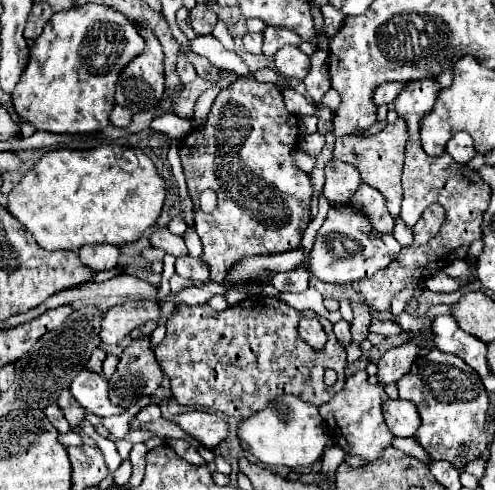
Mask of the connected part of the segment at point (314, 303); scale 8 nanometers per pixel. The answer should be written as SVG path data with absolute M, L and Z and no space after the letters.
M307 288L305 292L299 292L299 294L293 294L293 292L283 292L279 296L283 302L291 304L295 310L311 310L319 316L327 318L332 324L342 319L340 311L329 312L325 310L323 306L323 296L315 290L315 288Z

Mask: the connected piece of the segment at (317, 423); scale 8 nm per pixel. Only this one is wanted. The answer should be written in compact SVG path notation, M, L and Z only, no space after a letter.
M283 396L273 400L265 410L249 416L239 426L241 446L251 452L263 464L281 464L291 470L301 470L313 466L323 458L323 450L329 442L327 424L319 416L317 406L303 402L295 396Z

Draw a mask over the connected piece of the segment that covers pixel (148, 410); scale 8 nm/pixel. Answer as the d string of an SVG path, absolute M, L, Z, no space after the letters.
M149 404L145 408L141 408L141 412L137 414L137 420L139 422L153 422L153 420L159 420L161 418L161 410L157 404Z

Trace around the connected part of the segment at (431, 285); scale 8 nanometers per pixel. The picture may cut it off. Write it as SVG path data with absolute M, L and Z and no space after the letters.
M437 272L435 276L429 276L427 278L427 288L431 290L431 292L455 292L455 290L459 290L463 284L459 284L459 280L455 280L455 278L449 278L447 274L443 274L443 272Z

